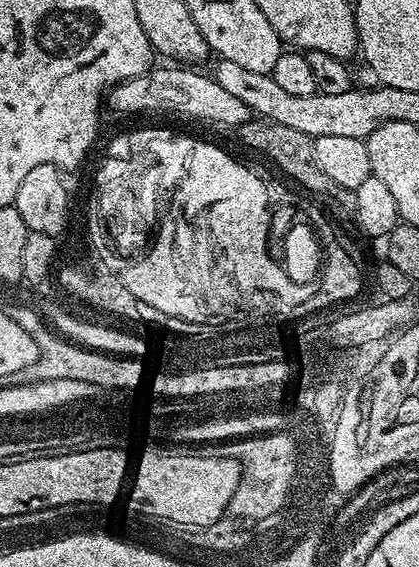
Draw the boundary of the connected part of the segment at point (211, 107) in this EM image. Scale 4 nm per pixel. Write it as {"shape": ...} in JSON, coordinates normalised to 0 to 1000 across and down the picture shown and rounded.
{"shape":[[[415,118],[425,122],[360,120],[356,129],[339,129],[274,150],[258,166],[258,185],[282,199],[339,199],[351,192],[358,199],[427,199],[434,206],[456,206],[463,213],[504,213],[511,220],[551,220],[566,224],[599,212],[601,201],[573,175],[563,175],[547,160],[535,160],[525,146],[516,146],[508,134],[470,129],[463,118]]]}

